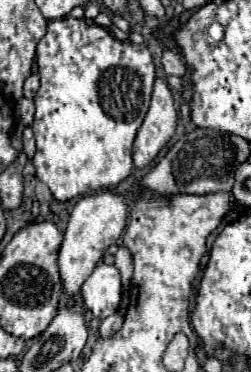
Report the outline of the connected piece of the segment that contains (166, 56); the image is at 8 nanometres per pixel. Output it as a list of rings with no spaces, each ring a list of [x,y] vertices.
[[[164,50],[162,52],[160,66],[162,66],[162,70],[164,70],[166,76],[170,76],[170,74],[172,76],[184,76],[186,74],[186,66],[184,66],[182,58],[176,52],[172,52],[172,50]]]

